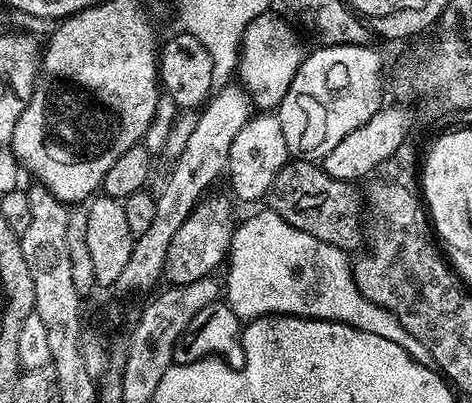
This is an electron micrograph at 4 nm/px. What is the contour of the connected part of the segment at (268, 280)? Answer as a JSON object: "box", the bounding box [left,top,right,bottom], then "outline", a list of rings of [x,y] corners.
{"box":[226,211,432,365],"outline":[[[263,211],[264,212],[254,213],[245,224],[244,221],[237,223],[236,232],[232,236],[232,247],[228,249],[228,259],[226,261],[226,269],[228,268],[226,302],[234,310],[234,314],[241,320],[241,322],[251,322],[258,318],[262,318],[263,316],[305,316],[308,320],[333,320],[339,324],[349,324],[358,330],[366,330],[366,334],[378,334],[378,338],[387,338],[389,342],[398,342],[398,346],[402,346],[402,350],[406,350],[406,354],[410,354],[418,363],[426,365],[432,364],[430,350],[426,350],[426,346],[422,346],[422,342],[418,342],[418,338],[414,338],[414,334],[410,334],[410,330],[406,330],[406,326],[402,326],[402,322],[398,322],[398,318],[394,318],[394,314],[390,314],[390,310],[386,310],[382,306],[370,302],[360,293],[358,286],[352,277],[352,266],[349,253],[345,251],[345,249],[335,248],[333,244],[322,242],[318,238],[314,238],[310,234],[306,234],[294,226],[290,226],[290,222],[286,222],[274,211]]]}

